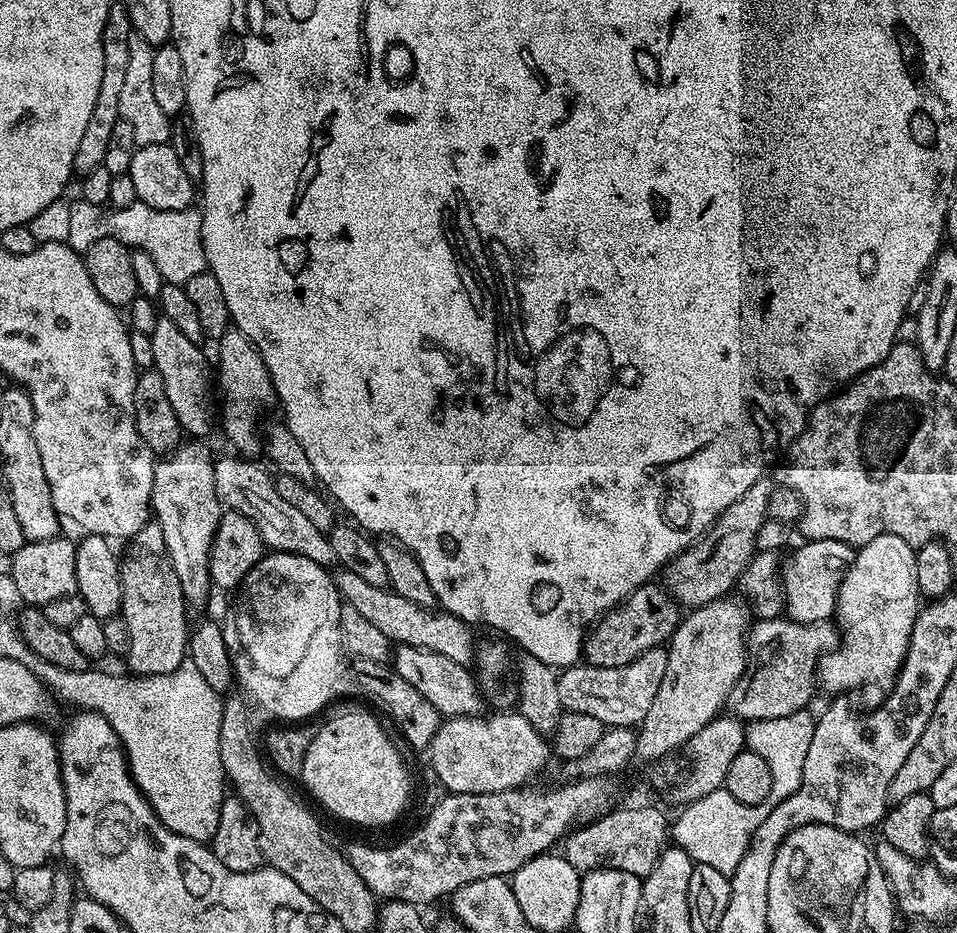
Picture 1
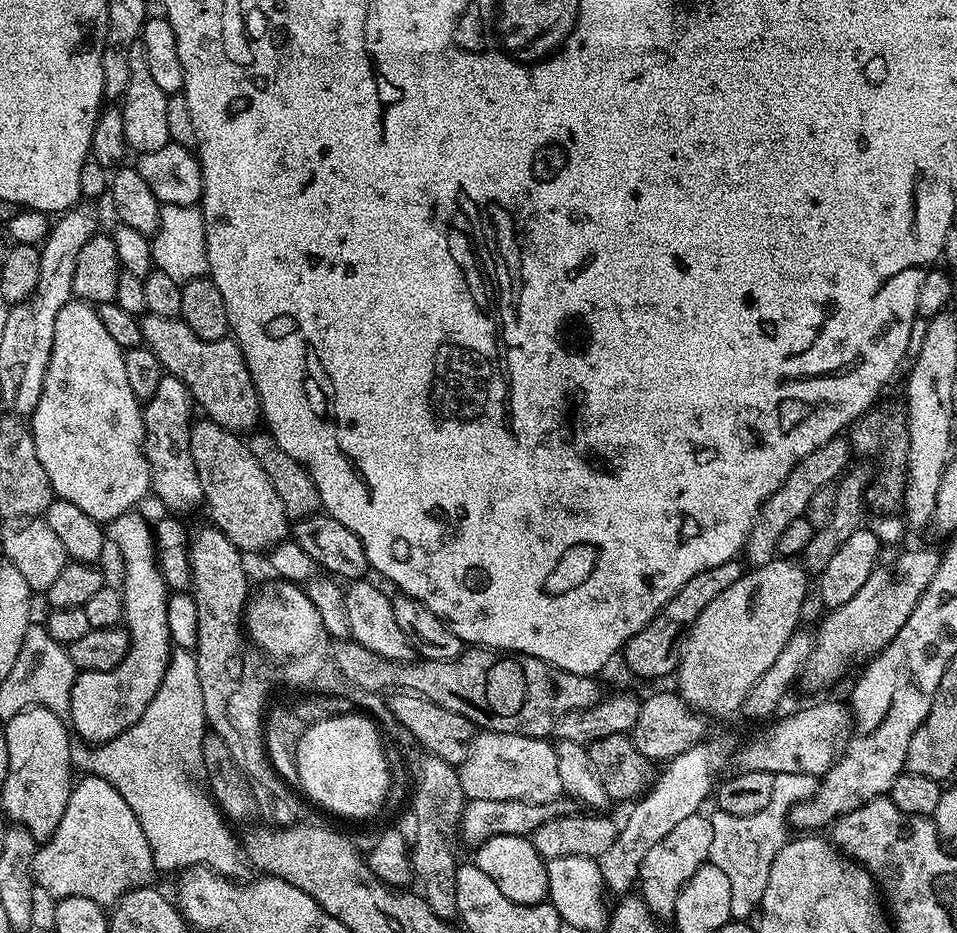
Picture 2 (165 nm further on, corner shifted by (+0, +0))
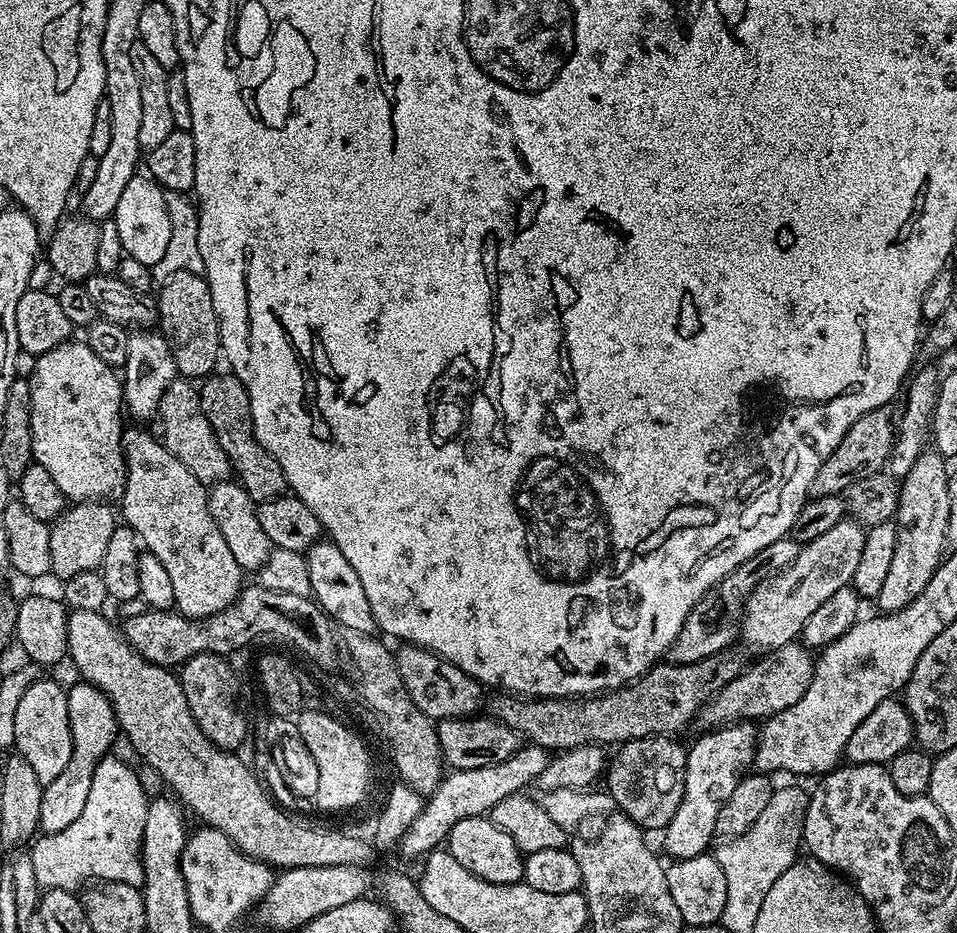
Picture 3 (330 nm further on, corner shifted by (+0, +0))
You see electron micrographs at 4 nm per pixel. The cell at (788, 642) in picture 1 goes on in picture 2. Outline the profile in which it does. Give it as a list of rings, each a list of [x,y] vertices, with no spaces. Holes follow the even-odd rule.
[[[912,548],[901,554],[892,576],[884,577],[880,570],[873,572],[866,586],[862,586],[862,590],[858,590],[846,606],[831,609],[828,617],[821,622],[820,629],[815,629],[816,647],[803,670],[803,682],[812,688],[832,684],[847,670],[848,663],[855,656],[868,651],[871,653],[889,644],[894,634],[906,626],[906,618],[910,618],[914,606],[918,606],[918,598],[926,594],[926,586],[930,586],[934,574],[938,574],[940,558],[941,553],[932,548]]]

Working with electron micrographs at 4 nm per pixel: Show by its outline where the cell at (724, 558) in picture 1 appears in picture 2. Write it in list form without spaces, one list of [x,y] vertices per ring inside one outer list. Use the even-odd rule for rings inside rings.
[[[837,438],[818,446],[810,454],[806,454],[802,462],[796,464],[796,468],[786,478],[783,486],[764,501],[760,513],[756,515],[756,521],[748,532],[746,556],[748,552],[749,565],[759,566],[777,559],[778,538],[782,538],[786,526],[790,526],[790,522],[805,515],[808,503],[822,486],[839,481],[849,467],[848,459],[853,459],[853,456],[851,443],[847,439]]]

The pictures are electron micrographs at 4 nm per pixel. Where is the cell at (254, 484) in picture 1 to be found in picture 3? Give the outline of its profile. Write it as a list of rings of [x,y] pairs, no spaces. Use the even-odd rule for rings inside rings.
[[[177,378],[170,382],[170,386],[166,386],[160,402],[159,419],[160,428],[164,431],[164,447],[178,458],[178,462],[182,462],[182,466],[186,466],[186,470],[190,470],[190,474],[194,474],[194,478],[198,478],[205,486],[229,479],[232,463],[226,458],[206,414],[202,414],[200,389],[191,379]]]

